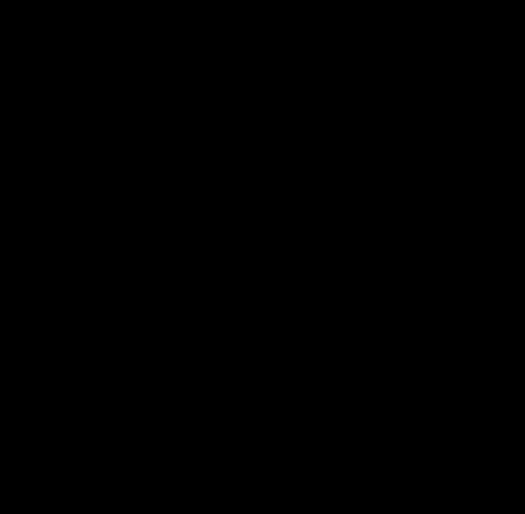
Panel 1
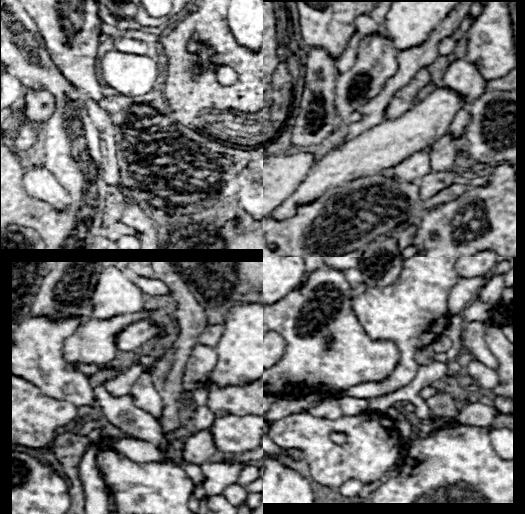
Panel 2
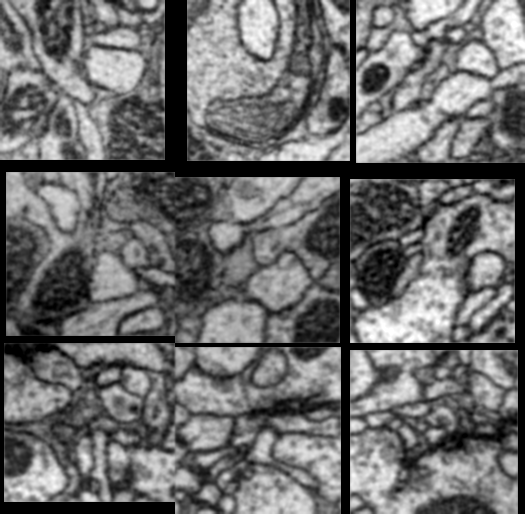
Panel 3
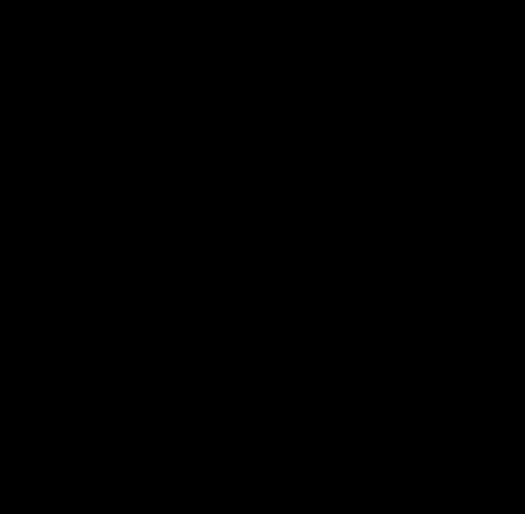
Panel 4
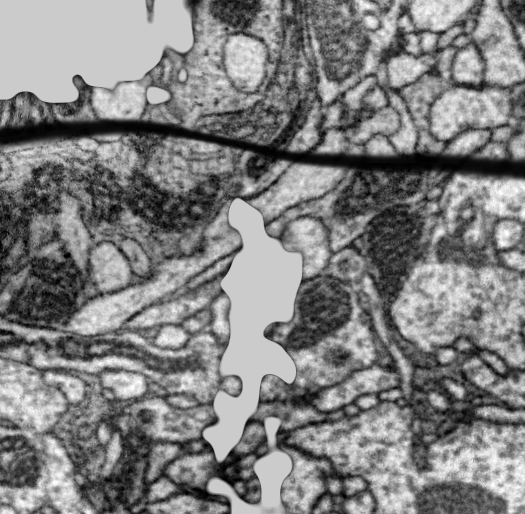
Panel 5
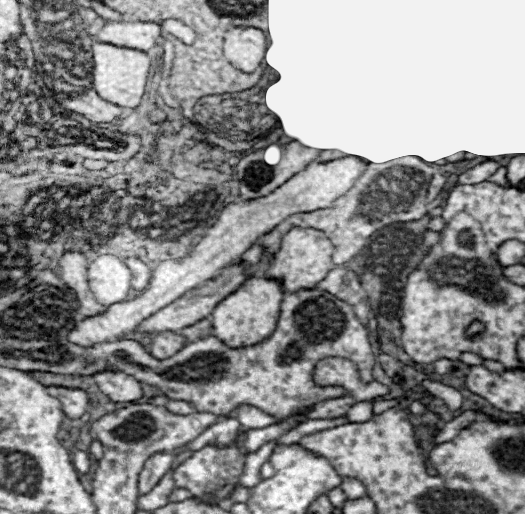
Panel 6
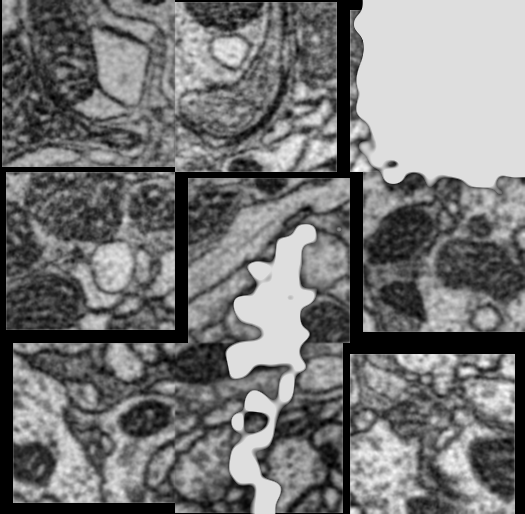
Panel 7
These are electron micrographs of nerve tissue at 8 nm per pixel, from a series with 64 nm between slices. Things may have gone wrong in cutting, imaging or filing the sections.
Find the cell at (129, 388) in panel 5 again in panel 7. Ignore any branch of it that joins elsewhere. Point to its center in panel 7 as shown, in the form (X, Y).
(121, 361)

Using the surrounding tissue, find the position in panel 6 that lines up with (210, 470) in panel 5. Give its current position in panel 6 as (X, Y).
(210, 475)

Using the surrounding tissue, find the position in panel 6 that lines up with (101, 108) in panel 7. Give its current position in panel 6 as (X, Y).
(100, 112)

